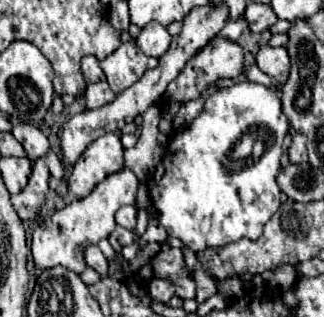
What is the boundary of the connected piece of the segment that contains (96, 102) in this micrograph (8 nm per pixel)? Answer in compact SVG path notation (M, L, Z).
M102 80L102 82L96 82L96 84L90 84L86 88L86 108L88 110L94 110L94 108L100 108L108 102L112 102L116 98L116 94L110 90L108 82Z

